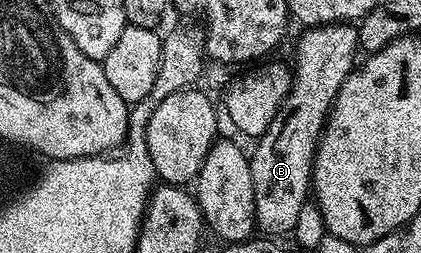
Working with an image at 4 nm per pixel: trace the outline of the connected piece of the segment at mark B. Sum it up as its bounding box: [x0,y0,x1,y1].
[249,23,359,237]

